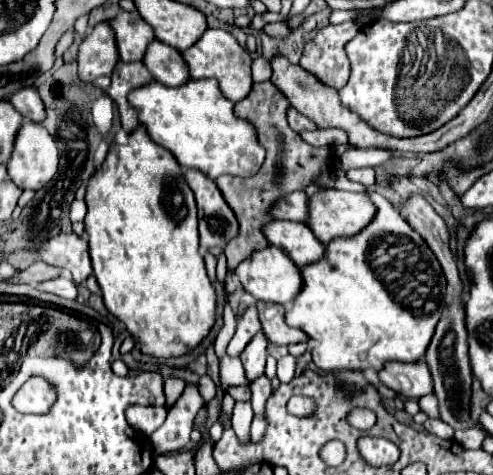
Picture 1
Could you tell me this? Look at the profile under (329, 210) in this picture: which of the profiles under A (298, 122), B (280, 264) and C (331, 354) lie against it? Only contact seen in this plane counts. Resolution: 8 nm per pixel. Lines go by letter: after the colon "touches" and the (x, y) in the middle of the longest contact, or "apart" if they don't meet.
A: apart
B: apart
C: touches (360, 230)

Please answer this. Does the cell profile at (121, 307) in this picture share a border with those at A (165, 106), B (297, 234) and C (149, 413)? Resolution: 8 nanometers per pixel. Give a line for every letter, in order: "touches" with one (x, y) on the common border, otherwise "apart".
A: touches (161, 146)
B: apart
C: apart

